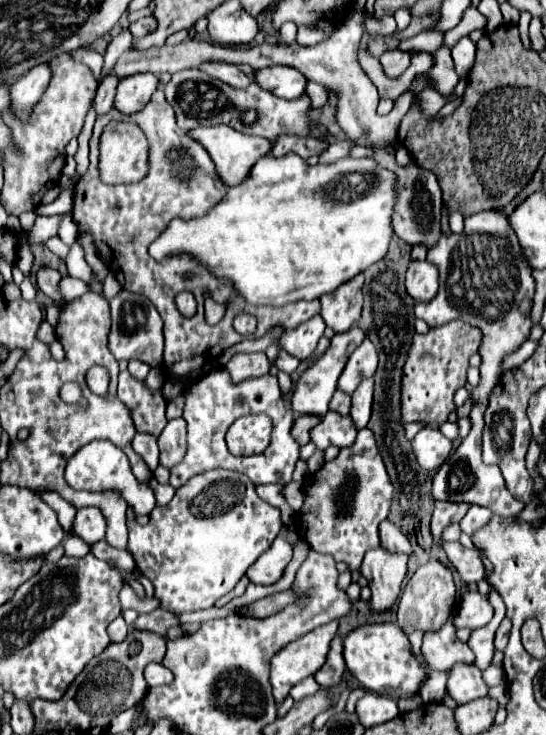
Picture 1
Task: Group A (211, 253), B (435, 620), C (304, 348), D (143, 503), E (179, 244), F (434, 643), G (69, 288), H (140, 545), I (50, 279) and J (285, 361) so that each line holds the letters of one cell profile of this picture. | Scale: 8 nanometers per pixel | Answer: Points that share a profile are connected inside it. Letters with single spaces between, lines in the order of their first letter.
A E
B
C
D
F
G
H
I
J

